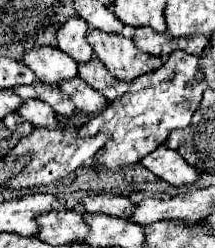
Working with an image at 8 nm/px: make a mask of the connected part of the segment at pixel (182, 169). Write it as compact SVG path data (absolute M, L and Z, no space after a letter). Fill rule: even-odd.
M159 146L151 154L147 154L141 164L173 186L195 184L199 180L199 170L195 166L189 166L175 150L165 146Z

